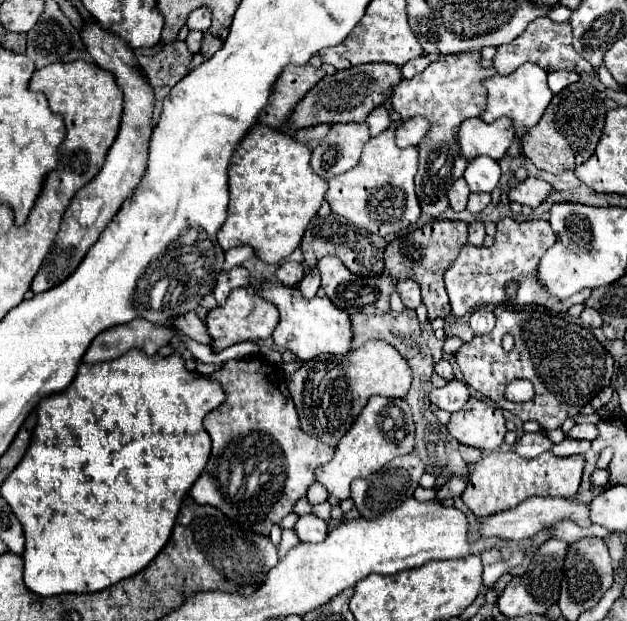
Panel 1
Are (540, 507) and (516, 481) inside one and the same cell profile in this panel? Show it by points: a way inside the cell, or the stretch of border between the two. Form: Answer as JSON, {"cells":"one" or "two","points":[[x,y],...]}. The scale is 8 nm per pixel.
{"cells":"two","points":[[493,514],[508,508],[514,508],[514,506],[521,504],[524,500],[531,497],[573,499]]}

